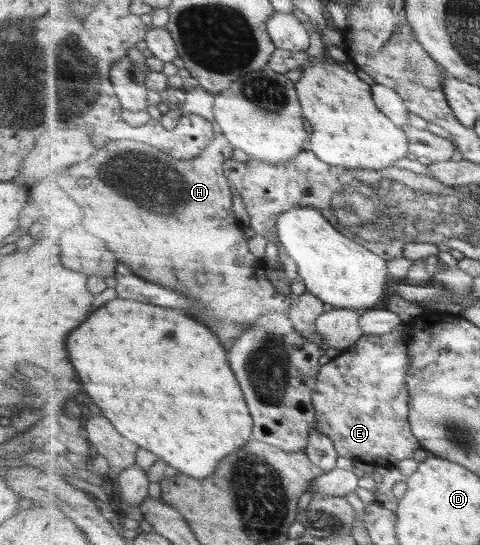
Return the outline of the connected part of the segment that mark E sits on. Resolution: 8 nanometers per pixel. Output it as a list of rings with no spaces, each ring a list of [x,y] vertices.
[[[404,327],[384,336],[366,335],[350,350],[336,352],[332,360],[323,366],[316,386],[314,402],[318,411],[320,430],[326,433],[337,446],[340,457],[359,460],[380,470],[396,468],[399,462],[414,459],[414,454],[424,448],[416,438],[410,424],[410,390],[408,390],[408,373],[412,368],[412,358],[407,341],[402,340]]]

